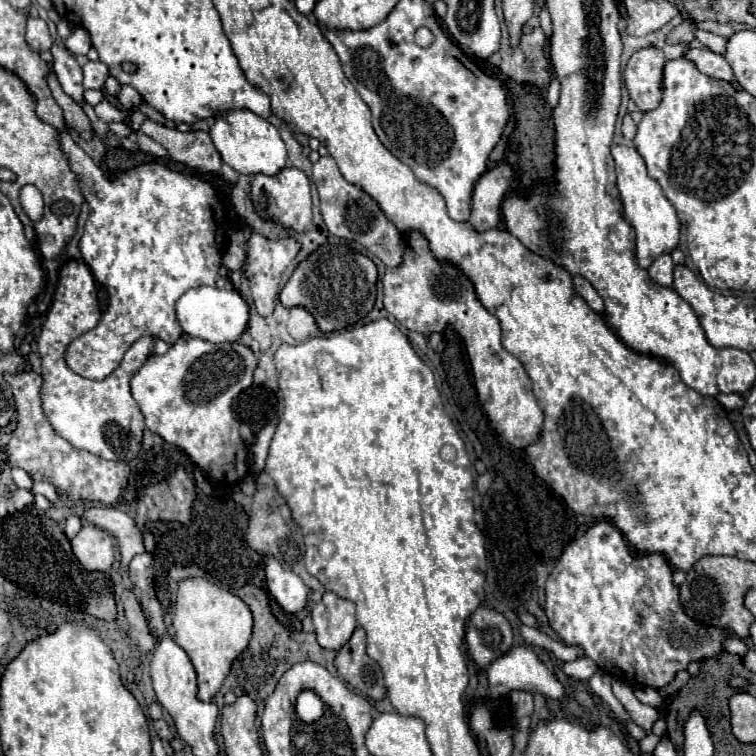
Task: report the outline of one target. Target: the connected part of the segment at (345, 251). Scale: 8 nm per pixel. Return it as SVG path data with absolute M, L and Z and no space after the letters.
M323 244L313 250L289 278L289 284L279 294L279 302L285 308L301 306L317 322L321 332L335 332L355 326L363 320L377 298L377 266L375 262L349 248L347 244Z

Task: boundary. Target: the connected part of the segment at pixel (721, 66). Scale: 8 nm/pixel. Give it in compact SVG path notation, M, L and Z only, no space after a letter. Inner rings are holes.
M695 48L695 50L689 50L685 56L689 60L693 60L695 66L711 78L719 78L719 80L725 80L725 82L733 82L733 78L735 78L729 62L723 56L711 52L711 50L697 50Z

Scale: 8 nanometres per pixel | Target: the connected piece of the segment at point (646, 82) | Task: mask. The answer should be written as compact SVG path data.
M643 48L629 58L625 68L625 84L631 100L641 112L655 110L663 96L665 56L657 48Z

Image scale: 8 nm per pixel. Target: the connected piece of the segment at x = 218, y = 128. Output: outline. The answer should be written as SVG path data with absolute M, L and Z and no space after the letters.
M229 110L217 114L215 126L209 132L215 140L215 148L223 156L223 162L235 168L239 174L273 176L287 166L287 148L279 136L279 130L249 110Z

